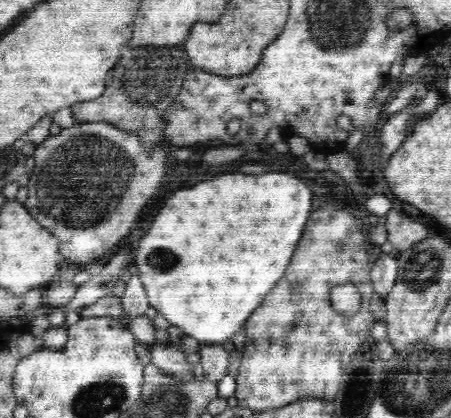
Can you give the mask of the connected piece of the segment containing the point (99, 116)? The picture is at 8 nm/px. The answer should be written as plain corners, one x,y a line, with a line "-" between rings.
122,46
116,66
109,70
105,90
98,98
73,103
72,116
76,124
107,122
124,132
140,137
146,148
154,148
164,134
162,114
174,102
188,74
188,56
176,46

